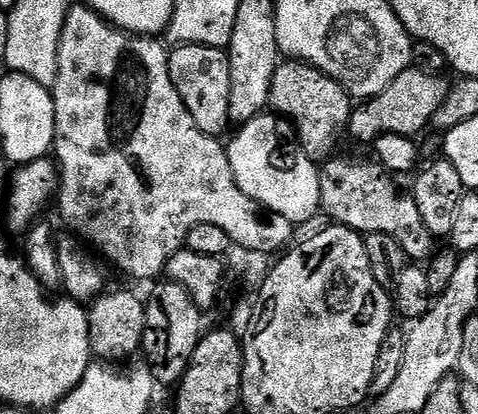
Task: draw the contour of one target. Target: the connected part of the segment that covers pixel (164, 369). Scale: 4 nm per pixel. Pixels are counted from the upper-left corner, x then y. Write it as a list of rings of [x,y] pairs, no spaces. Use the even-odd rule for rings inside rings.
[[[164,280],[147,297],[147,328],[144,330],[142,352],[148,358],[148,369],[157,387],[177,387],[192,361],[193,354],[204,335],[203,311],[197,308],[190,294],[181,285]]]

